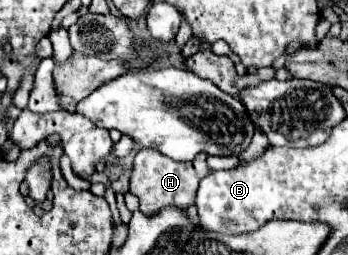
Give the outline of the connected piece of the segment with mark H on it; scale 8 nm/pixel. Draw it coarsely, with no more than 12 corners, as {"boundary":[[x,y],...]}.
{"boundary":[[139,148],[129,192],[143,214],[187,208],[209,174],[207,154],[175,162]]}

